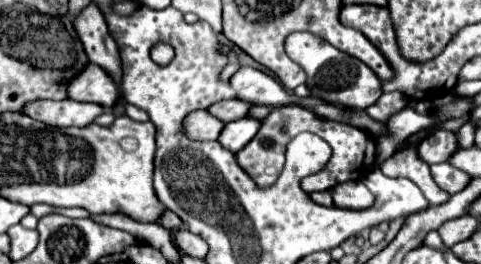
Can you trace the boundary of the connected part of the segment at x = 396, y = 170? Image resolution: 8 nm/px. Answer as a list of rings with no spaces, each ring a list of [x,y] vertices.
[[[409,146],[407,150],[395,152],[391,158],[379,164],[379,170],[389,178],[409,178],[415,182],[425,198],[431,204],[443,204],[451,198],[449,192],[443,192],[429,174],[429,166],[417,158],[417,146]]]

